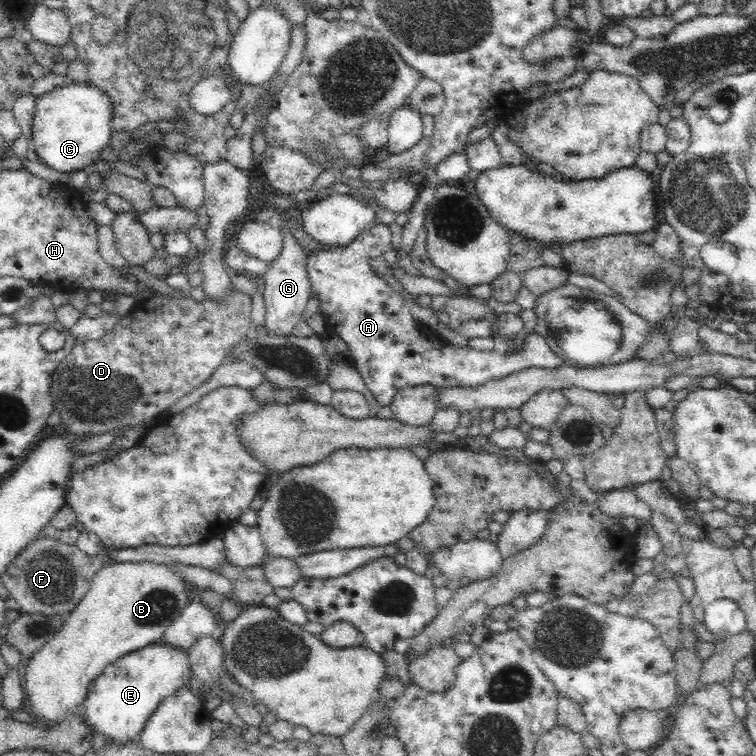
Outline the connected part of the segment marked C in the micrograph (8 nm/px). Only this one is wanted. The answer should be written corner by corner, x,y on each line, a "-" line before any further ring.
68,78
62,86
37,97
30,146
38,154
39,162
68,174
96,164
101,159
102,151
111,144
112,110
112,99
102,89

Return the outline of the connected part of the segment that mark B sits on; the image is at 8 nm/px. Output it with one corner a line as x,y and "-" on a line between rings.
149,560
142,562
113,562
94,573
90,590
65,618
62,629
26,661
22,671
27,713
40,720
59,722
73,711
80,709
86,701
90,684
118,658
136,652
144,646
156,643
172,624
183,606
192,600
190,584
174,566
158,564

